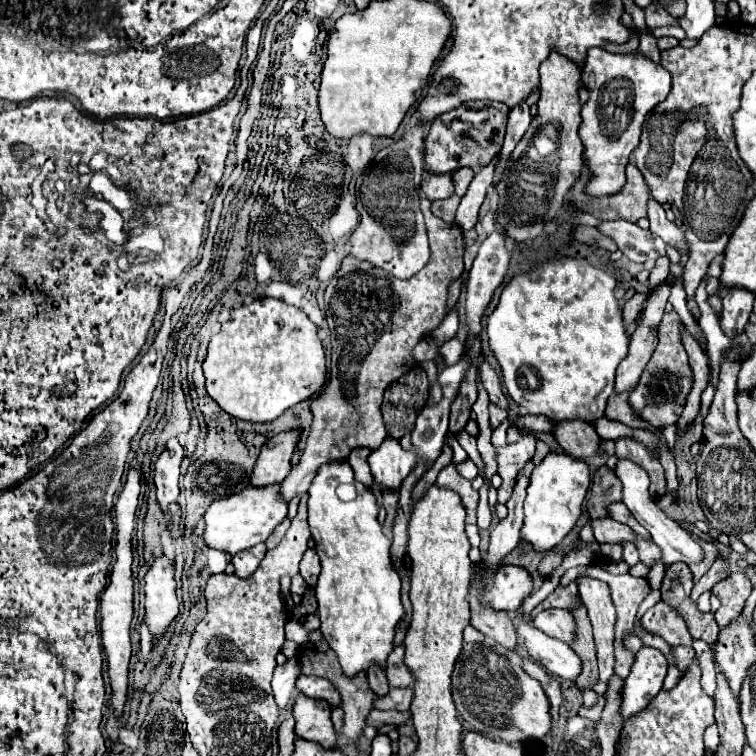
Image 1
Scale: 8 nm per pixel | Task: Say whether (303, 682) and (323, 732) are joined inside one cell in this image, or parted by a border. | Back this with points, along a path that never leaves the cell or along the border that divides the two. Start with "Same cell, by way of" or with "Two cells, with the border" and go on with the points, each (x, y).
Two cells, with the border (297, 692), (304, 692), (304, 695), (307, 695), (312, 699), (324, 700), (325, 702), (329, 703), (329, 706), (331, 706), (331, 708)

